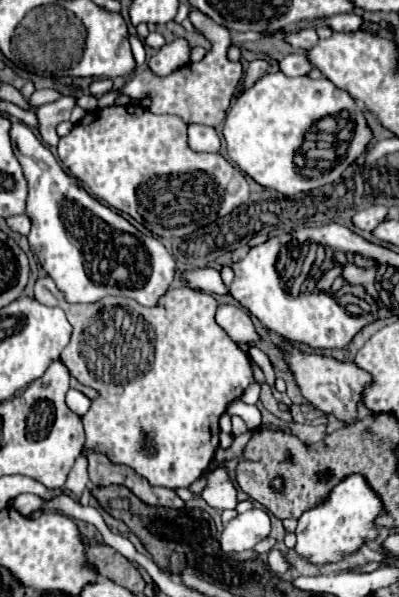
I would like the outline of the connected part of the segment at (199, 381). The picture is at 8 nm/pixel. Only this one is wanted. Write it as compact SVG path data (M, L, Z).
M51 277L37 279L35 299L65 311L67 321L73 325L73 335L61 353L61 361L81 385L99 391L91 409L81 417L87 433L85 449L131 467L153 487L189 489L191 483L203 477L219 447L221 415L255 381L249 355L215 323L215 299L207 293L179 287L169 289L153 307L143 307L121 295L83 305L69 303Z

